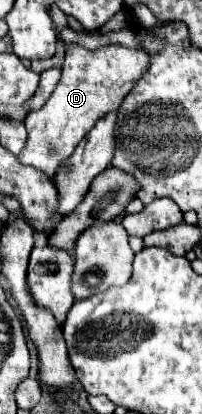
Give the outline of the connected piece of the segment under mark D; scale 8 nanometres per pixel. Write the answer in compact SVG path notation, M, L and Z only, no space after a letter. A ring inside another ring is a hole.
M71 42L65 50L65 60L61 66L61 80L53 90L47 104L39 110L29 112L25 118L27 144L19 154L21 164L35 166L45 174L53 176L61 160L69 158L83 136L95 126L99 118L107 112L117 110L123 98L133 90L137 80L149 70L149 54L137 48L123 44L109 44L97 50L87 50L85 46ZM49 150L57 150L57 156L51 156Z

